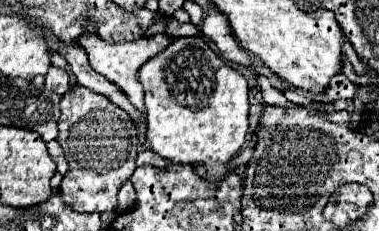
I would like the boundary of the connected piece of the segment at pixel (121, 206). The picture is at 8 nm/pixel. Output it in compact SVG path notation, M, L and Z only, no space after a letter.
M127 181L127 183L121 187L121 191L118 193L117 200L118 206L116 210L118 213L124 213L135 205L137 195L135 189L133 189L133 185L131 185L131 181Z

